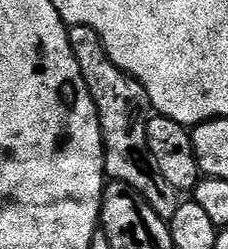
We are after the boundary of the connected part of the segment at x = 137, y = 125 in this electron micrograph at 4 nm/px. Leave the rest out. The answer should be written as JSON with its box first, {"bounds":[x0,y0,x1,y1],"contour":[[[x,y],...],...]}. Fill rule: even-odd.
{"bounds":[68,27,182,221],"contour":[[[69,27],[68,36],[74,49],[74,61],[78,61],[78,69],[82,69],[82,77],[90,89],[90,97],[100,118],[105,176],[117,183],[130,185],[130,189],[138,192],[146,201],[146,205],[150,205],[150,209],[158,213],[158,217],[165,221],[172,220],[174,213],[178,213],[182,195],[174,189],[174,185],[170,185],[170,181],[166,181],[166,177],[162,177],[162,173],[158,173],[158,165],[154,165],[154,157],[146,141],[146,125],[152,111],[152,102],[146,89],[133,75],[118,69],[118,65],[110,61],[93,27]]]}

